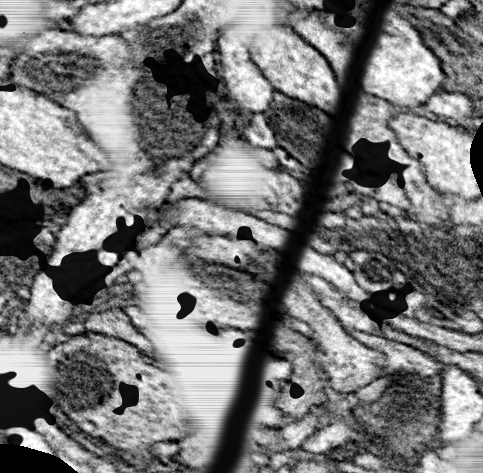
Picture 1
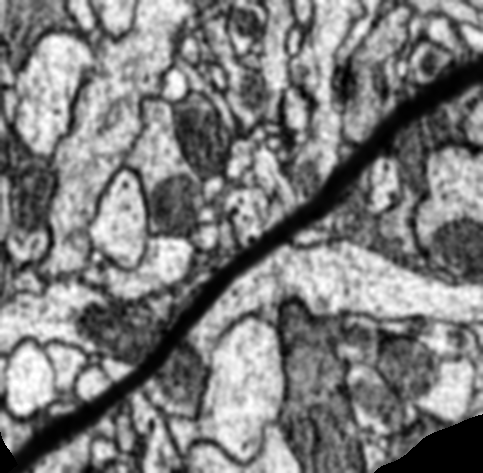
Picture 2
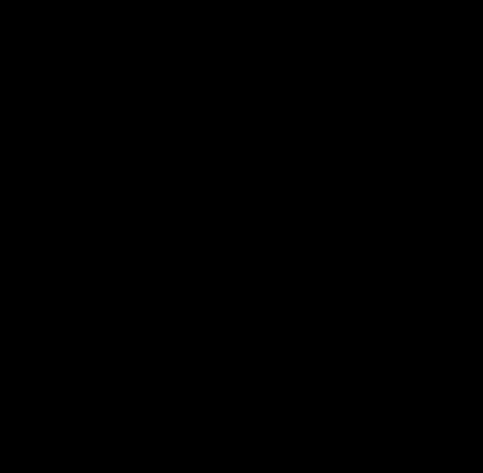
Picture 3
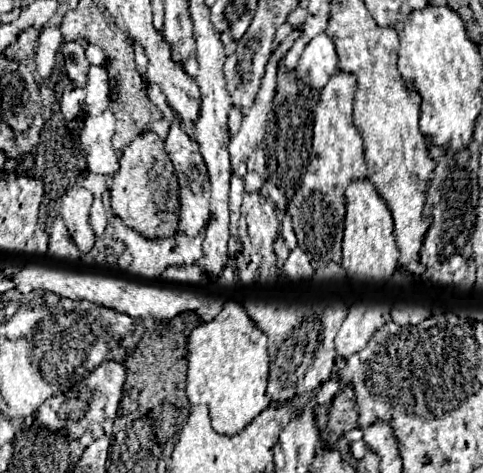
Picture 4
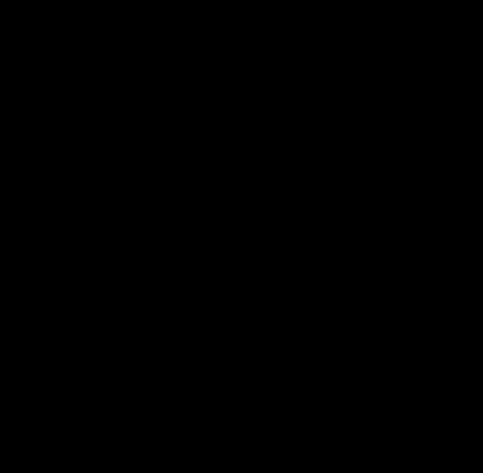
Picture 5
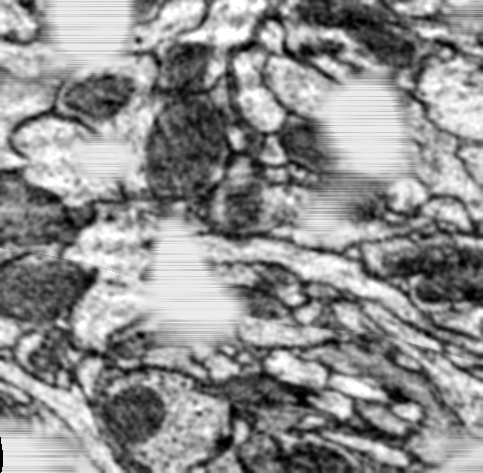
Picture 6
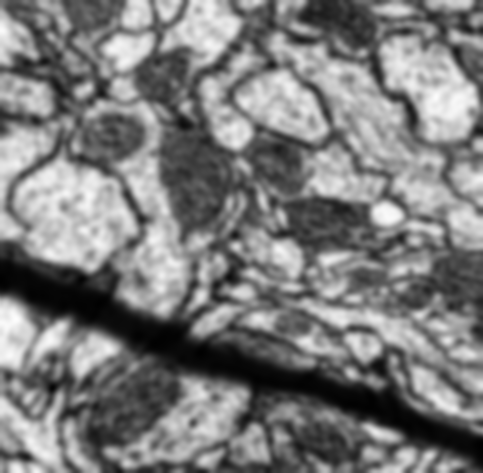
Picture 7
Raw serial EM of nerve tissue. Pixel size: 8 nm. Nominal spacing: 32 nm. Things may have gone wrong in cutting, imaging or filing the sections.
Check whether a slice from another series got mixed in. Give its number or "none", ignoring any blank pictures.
none

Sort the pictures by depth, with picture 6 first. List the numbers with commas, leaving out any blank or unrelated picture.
6, 1, 4, 7, 2

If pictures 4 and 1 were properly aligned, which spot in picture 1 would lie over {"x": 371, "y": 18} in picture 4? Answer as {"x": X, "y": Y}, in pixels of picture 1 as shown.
{"x": 395, "y": 136}

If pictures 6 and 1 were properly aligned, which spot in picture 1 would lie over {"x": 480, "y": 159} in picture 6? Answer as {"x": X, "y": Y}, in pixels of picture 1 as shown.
{"x": 413, "y": 131}

